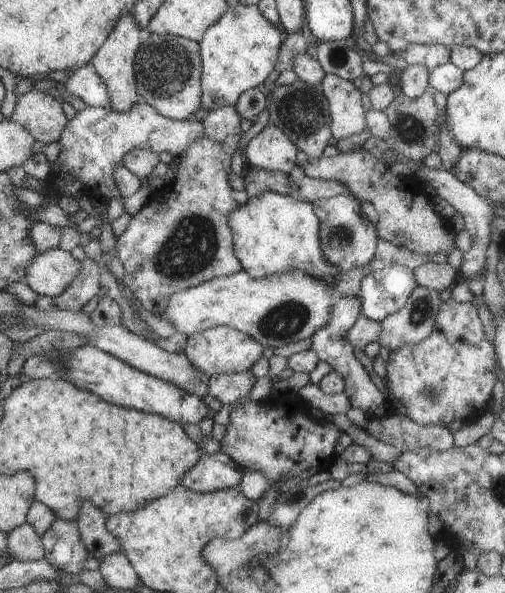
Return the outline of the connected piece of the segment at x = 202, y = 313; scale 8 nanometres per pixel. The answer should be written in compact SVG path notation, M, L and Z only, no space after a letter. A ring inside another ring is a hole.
M242 269L173 293L165 311L155 315L168 319L177 327L177 332L187 336L227 325L249 334L263 346L276 349L311 337L329 320L334 304L343 296L334 284L302 270L258 279Z

